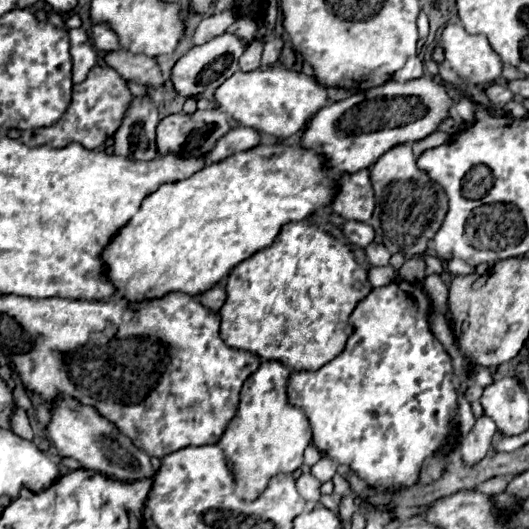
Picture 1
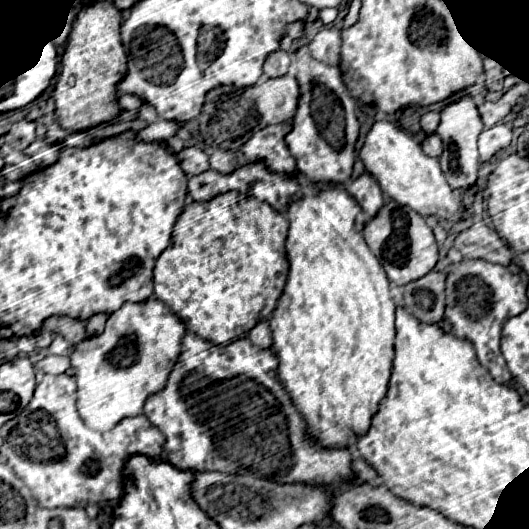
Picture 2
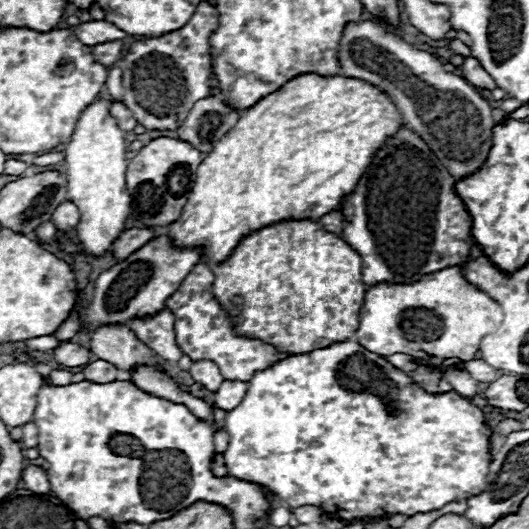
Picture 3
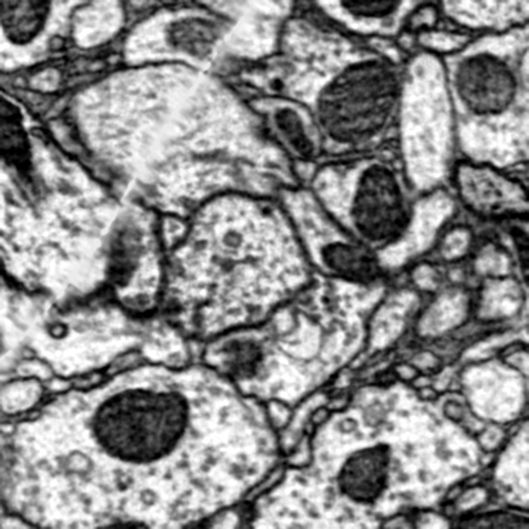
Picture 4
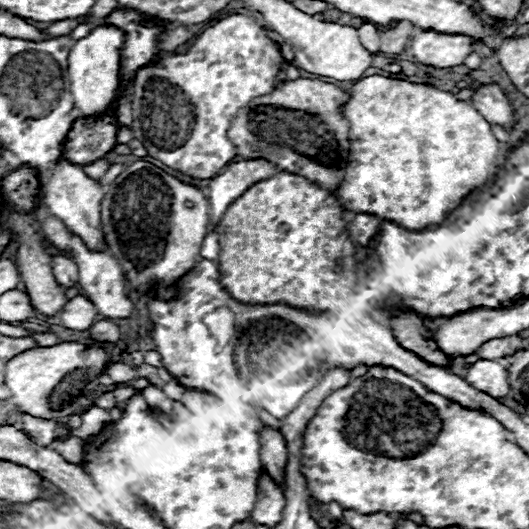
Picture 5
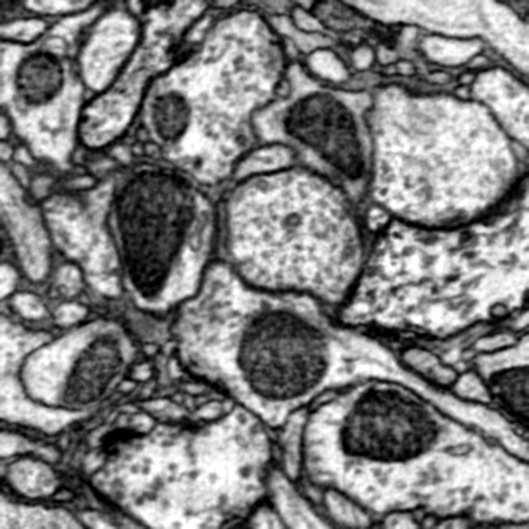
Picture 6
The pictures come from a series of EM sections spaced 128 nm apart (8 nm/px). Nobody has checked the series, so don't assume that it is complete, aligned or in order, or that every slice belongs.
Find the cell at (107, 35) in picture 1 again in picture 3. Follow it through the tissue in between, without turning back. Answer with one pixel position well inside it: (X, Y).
(108, 55)

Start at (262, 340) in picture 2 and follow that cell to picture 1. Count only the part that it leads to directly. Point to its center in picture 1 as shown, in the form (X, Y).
(213, 300)

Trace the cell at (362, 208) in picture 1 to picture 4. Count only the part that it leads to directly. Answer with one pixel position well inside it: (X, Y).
(391, 320)

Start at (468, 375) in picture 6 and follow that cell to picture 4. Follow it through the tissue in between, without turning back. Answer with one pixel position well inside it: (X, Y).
(17, 397)

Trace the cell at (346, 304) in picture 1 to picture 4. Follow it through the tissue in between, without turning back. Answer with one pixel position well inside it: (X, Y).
(242, 260)

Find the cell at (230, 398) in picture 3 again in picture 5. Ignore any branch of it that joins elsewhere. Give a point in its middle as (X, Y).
(273, 447)

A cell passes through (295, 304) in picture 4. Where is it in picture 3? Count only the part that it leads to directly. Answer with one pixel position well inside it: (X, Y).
(202, 331)

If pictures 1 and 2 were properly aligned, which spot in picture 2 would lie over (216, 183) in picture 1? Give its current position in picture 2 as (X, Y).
(359, 254)

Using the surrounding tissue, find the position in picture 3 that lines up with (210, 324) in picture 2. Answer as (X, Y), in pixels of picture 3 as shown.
(345, 271)

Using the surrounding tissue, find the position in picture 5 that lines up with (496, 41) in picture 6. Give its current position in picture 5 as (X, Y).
(489, 46)

